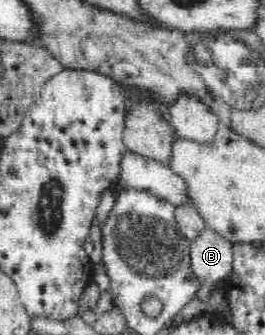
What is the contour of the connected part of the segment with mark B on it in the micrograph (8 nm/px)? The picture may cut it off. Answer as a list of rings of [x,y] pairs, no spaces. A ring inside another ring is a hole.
[[[202,231],[189,245],[192,274],[202,281],[202,285],[210,283],[212,286],[227,281],[234,270],[233,249],[234,243],[216,231]]]

